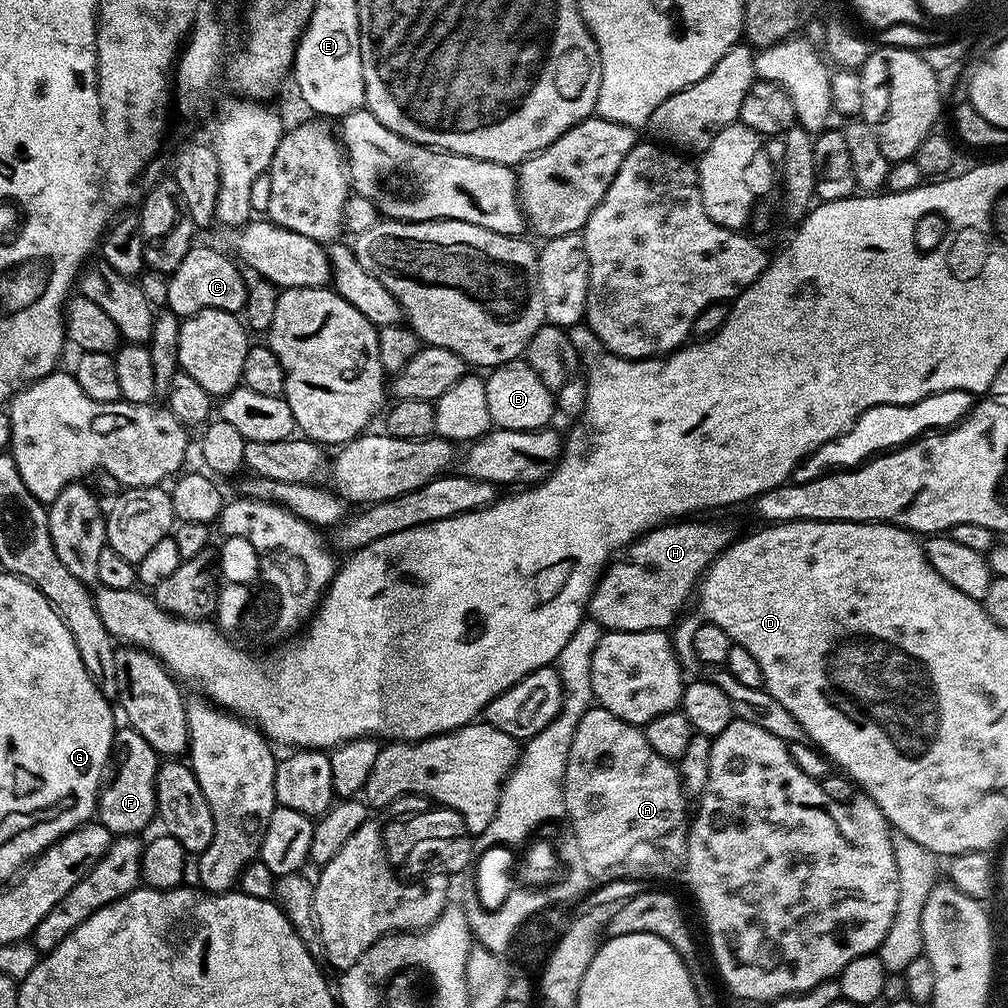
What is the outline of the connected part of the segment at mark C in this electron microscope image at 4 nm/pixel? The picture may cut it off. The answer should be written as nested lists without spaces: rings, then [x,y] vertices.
[[[193,246],[186,254],[186,258],[182,258],[179,266],[167,277],[167,311],[181,318],[196,315],[202,310],[243,313],[248,293],[248,280],[243,276],[245,273],[241,265],[231,255],[228,256],[223,256],[216,248]]]

